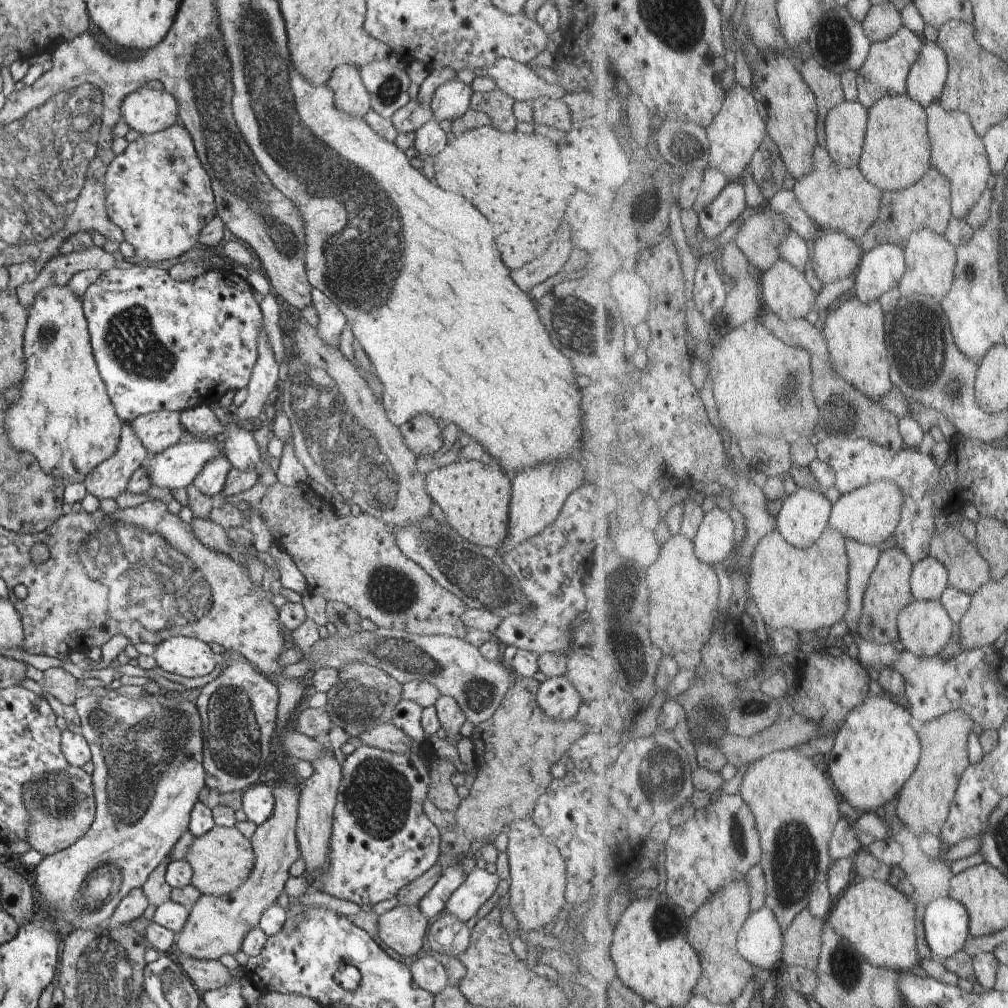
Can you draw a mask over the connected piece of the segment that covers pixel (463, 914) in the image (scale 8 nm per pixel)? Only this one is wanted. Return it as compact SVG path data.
M475 867L464 882L450 895L444 906L444 916L456 916L458 920L467 922L476 915L486 900L495 896L499 880L496 873Z

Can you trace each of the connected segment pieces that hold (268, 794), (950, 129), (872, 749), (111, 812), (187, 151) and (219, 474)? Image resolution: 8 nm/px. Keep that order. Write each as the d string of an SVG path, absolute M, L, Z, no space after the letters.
M262 780L244 792L242 810L250 822L256 826L264 824L272 816L274 810L274 796L270 783Z
M941 101L928 109L929 128L933 140L933 166L938 168L953 186L954 216L967 219L988 188L994 174L993 164L985 137L978 134L973 116L962 111L950 111Z
M885 695L869 698L850 714L829 754L829 770L834 776L834 784L838 784L844 800L852 807L874 813L901 796L924 755L925 744L912 726L914 718L906 701Z
M169 693L165 695L165 701L160 704L158 702L158 695L144 694L140 698L126 697L125 695L114 696L114 698L99 697L98 695L91 694L84 698L75 700L74 707L76 713L80 718L81 735L87 740L91 748L91 760L94 763L94 771L91 774L93 782L93 793L95 798L95 817L88 829L88 832L71 844L68 848L56 852L52 855L44 855L42 862L38 864L36 870L36 886L34 888L39 892L39 898L35 898L35 905L41 906L41 902L48 904L48 911L45 913L40 912L41 915L47 916L54 920L54 925L66 930L94 930L96 926L100 925L102 921L109 918L113 910L118 906L118 902L126 896L131 890L142 888L143 884L148 880L148 877L154 869L166 858L169 857L170 852L176 845L176 842L183 834L189 830L191 819L191 812L196 803L199 801L200 792L206 786L206 770L202 766L204 740L202 740L202 718L200 712L196 707L195 701L185 699L183 702L178 703L176 700L177 693Z
M178 122L154 134L143 134L128 148L116 155L108 165L105 174L106 210L109 219L123 230L126 242L134 248L135 264L174 260L184 252L199 246L200 230L216 214L216 202L212 190L212 181L198 160L196 149L188 129Z
M221 451L216 458L212 458L202 466L202 470L198 472L192 483L206 496L221 494L231 468L232 464Z

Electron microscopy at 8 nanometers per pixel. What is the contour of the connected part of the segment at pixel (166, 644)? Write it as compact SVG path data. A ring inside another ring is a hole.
M172 636L160 642L153 657L162 670L180 676L206 676L217 667L216 654L208 643L190 636Z

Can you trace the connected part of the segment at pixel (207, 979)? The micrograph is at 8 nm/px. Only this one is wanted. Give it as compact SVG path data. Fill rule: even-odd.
M175 946L172 954L200 994L204 991L224 988L236 978L232 970L220 963L219 960L196 960L196 958L184 956Z

